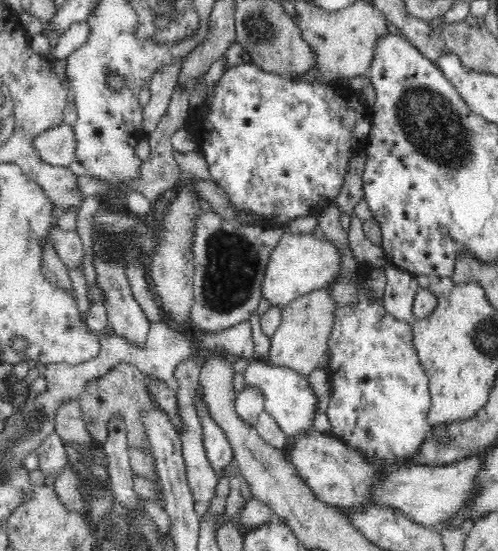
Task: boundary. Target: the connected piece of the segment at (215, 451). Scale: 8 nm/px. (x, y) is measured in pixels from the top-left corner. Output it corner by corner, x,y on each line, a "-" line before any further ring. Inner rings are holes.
201,386
197,389
198,397
195,400
198,415
202,419
203,425
203,443
207,454
207,459
211,462
213,469
220,476
224,469
229,465
235,463
234,453
225,432
223,432
219,425
216,425
207,413
207,404
203,403
203,392

